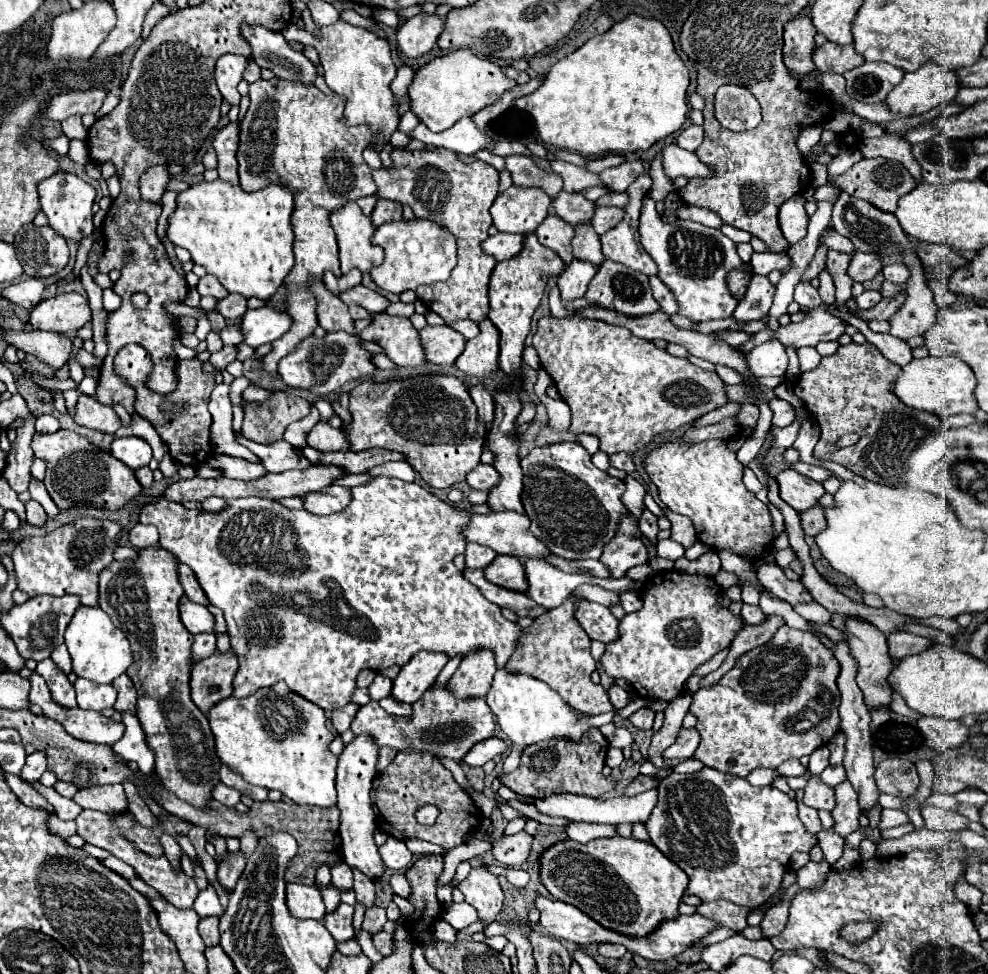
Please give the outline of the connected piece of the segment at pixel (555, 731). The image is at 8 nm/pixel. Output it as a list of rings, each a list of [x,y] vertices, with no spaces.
[[[499,668],[495,672],[495,680],[491,686],[491,692],[487,694],[487,704],[491,712],[497,716],[497,724],[505,732],[505,736],[511,740],[513,750],[509,756],[503,760],[503,772],[513,772],[519,764],[521,750],[543,742],[543,740],[553,740],[553,738],[567,738],[571,742],[579,742],[585,732],[591,728],[599,728],[607,722],[611,722],[611,714],[599,714],[599,716],[583,716],[579,718],[571,706],[547,684],[531,678],[531,676],[513,676],[507,674],[505,668]]]

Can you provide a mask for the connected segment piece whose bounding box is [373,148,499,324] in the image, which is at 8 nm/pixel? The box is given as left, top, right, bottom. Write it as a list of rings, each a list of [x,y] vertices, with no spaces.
[[[393,150],[393,168],[385,170],[373,170],[373,180],[377,184],[377,196],[385,200],[393,200],[399,204],[411,206],[413,214],[423,220],[431,220],[445,230],[449,230],[457,238],[457,266],[451,272],[451,278],[441,284],[431,284],[431,286],[419,286],[415,290],[417,298],[427,306],[427,310],[439,314],[447,324],[455,320],[485,320],[489,312],[489,300],[487,300],[487,284],[489,276],[497,264],[493,256],[483,252],[481,242],[487,238],[487,230],[491,228],[491,214],[489,208],[493,200],[497,198],[497,186],[499,186],[499,172],[485,164],[485,162],[473,162],[473,164],[463,164],[455,152],[437,152],[437,150]]]

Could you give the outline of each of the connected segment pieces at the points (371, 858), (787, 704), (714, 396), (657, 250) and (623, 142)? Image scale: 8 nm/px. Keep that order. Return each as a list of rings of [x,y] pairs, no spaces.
[[[359,734],[355,736],[349,744],[345,744],[341,756],[339,756],[339,762],[337,762],[337,780],[335,780],[335,786],[337,786],[337,808],[341,810],[341,828],[339,828],[339,834],[341,834],[341,840],[343,840],[343,860],[363,872],[369,880],[381,880],[383,878],[383,872],[385,872],[385,864],[379,856],[379,848],[375,844],[375,830],[377,830],[377,824],[375,824],[375,814],[373,814],[373,806],[371,806],[371,798],[369,798],[369,792],[371,792],[371,782],[377,774],[375,766],[377,766],[377,758],[379,758],[379,744],[375,742],[373,736],[365,736],[365,734]]]
[[[781,626],[775,636],[771,638],[771,642],[743,654],[737,664],[711,688],[701,688],[693,694],[693,702],[691,702],[691,712],[697,716],[697,732],[701,734],[701,744],[697,746],[693,758],[701,760],[705,766],[715,768],[719,772],[727,772],[727,774],[735,774],[741,778],[747,778],[747,774],[755,768],[777,768],[779,764],[783,764],[785,760],[791,758],[801,758],[811,754],[813,750],[817,750],[819,746],[825,746],[837,732],[839,732],[839,688],[837,688],[837,674],[839,674],[839,662],[835,660],[833,652],[811,632],[807,630],[795,630],[789,626]]]
[[[575,314],[573,318],[545,316],[539,320],[533,346],[539,352],[543,370],[553,378],[561,398],[571,408],[571,432],[597,436],[601,442],[599,450],[609,456],[615,452],[631,454],[647,446],[653,436],[689,424],[727,402],[725,384],[715,372],[705,372],[685,358],[675,358],[667,350],[657,348],[653,342],[631,336],[631,332],[623,326],[613,326],[581,314]]]
[[[645,196],[639,216],[639,240],[647,254],[657,262],[659,278],[673,290],[679,304],[679,314],[685,314],[695,322],[733,316],[737,300],[731,296],[725,276],[733,268],[745,268],[749,272],[753,270],[741,262],[735,242],[729,240],[721,230],[707,228],[691,220],[665,224],[655,210],[655,202]]]
[[[627,16],[613,24],[605,34],[593,36],[579,50],[559,60],[539,90],[515,100],[515,106],[527,112],[537,128],[545,146],[557,150],[573,150],[585,156],[601,156],[603,152],[631,154],[637,150],[649,150],[651,144],[667,138],[685,124],[687,116],[687,86],[689,72],[675,52],[671,34],[655,18]]]

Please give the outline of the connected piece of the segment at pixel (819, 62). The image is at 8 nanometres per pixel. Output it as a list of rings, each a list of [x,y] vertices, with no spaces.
[[[825,42],[823,46],[815,48],[813,62],[815,62],[817,70],[821,70],[821,72],[845,74],[847,70],[861,66],[865,62],[865,58],[855,52],[853,44],[837,46],[835,42]]]

